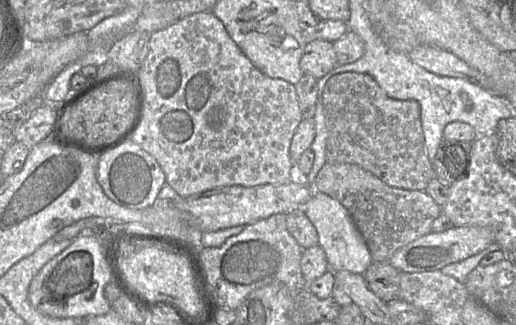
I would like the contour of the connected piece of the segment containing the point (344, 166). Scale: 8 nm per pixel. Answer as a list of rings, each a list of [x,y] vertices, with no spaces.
[[[325,163],[313,188],[336,199],[348,210],[374,262],[387,262],[398,249],[429,234],[432,223],[442,212],[442,206],[424,190],[391,187],[371,172],[351,163]]]

